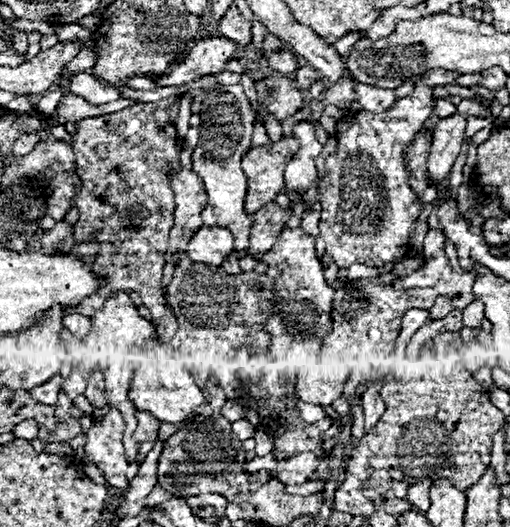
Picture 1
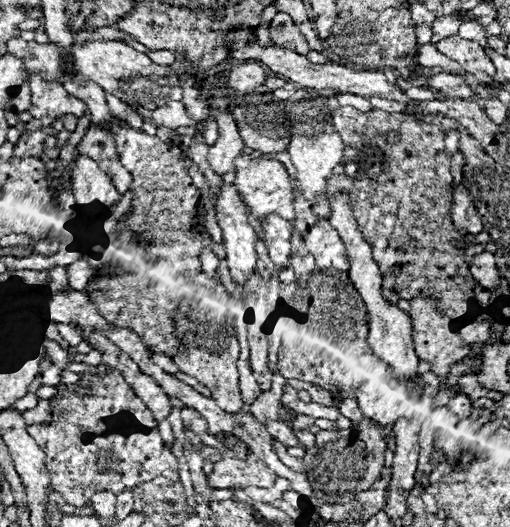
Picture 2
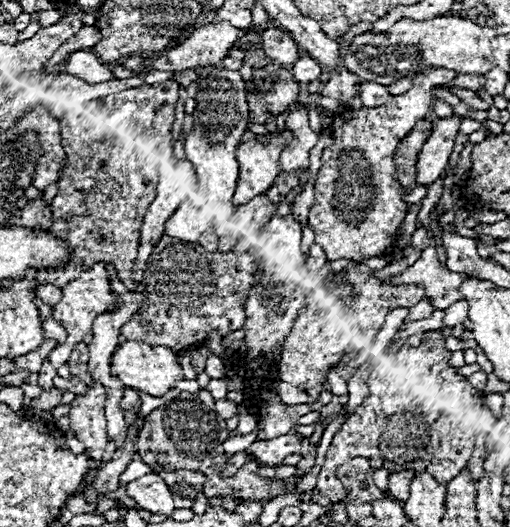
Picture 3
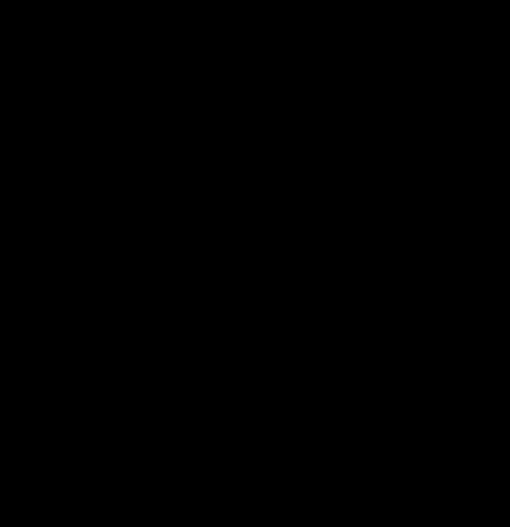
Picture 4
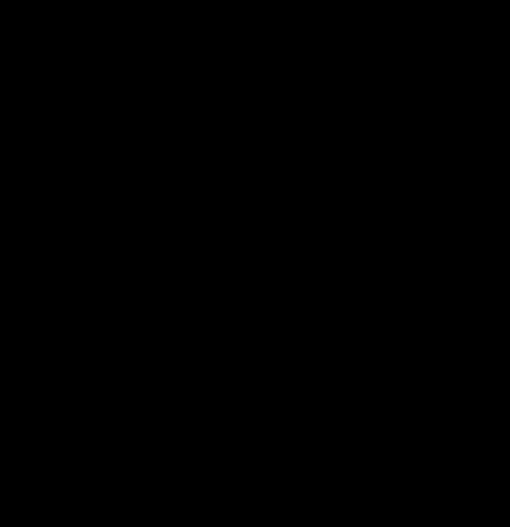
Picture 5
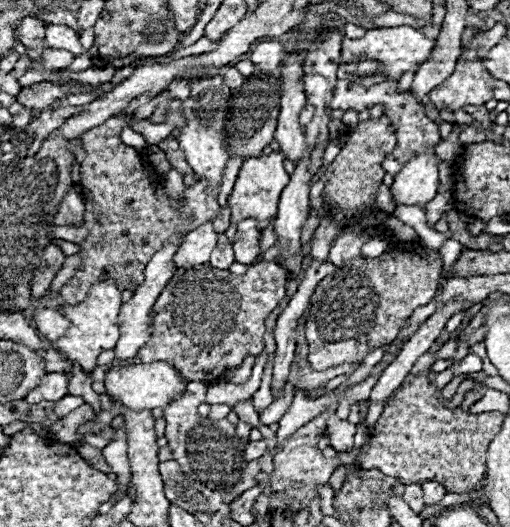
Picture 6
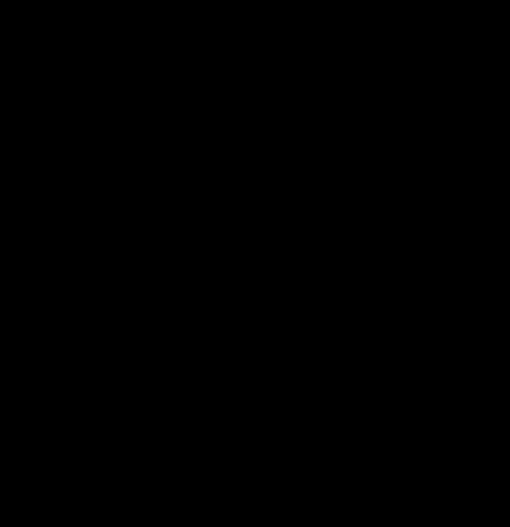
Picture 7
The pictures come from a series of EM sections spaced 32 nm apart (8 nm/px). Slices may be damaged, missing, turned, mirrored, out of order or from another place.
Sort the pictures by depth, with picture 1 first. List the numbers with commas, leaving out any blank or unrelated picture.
1, 3, 2, 6

